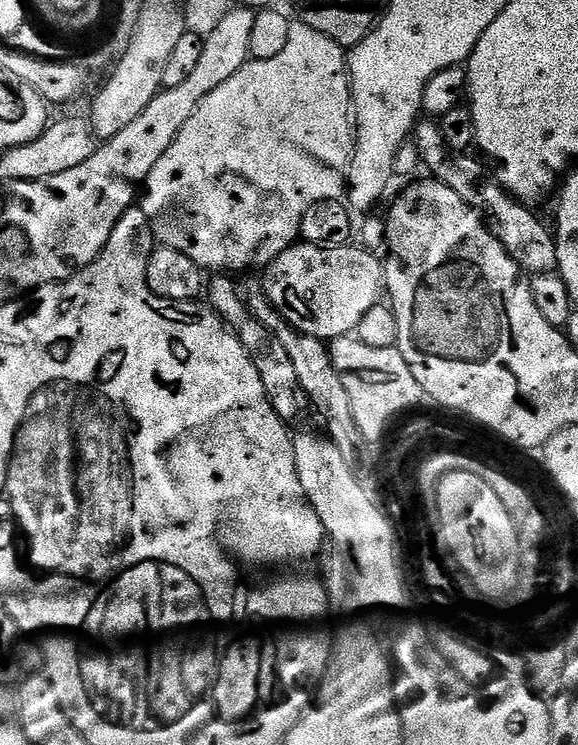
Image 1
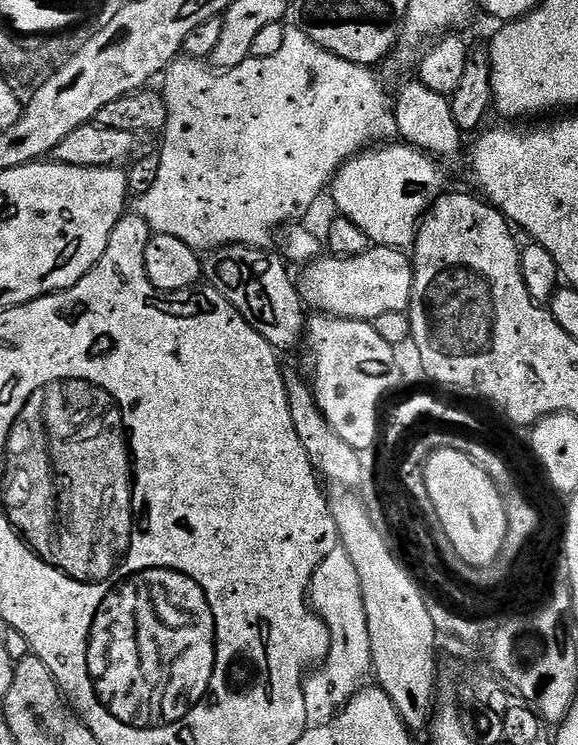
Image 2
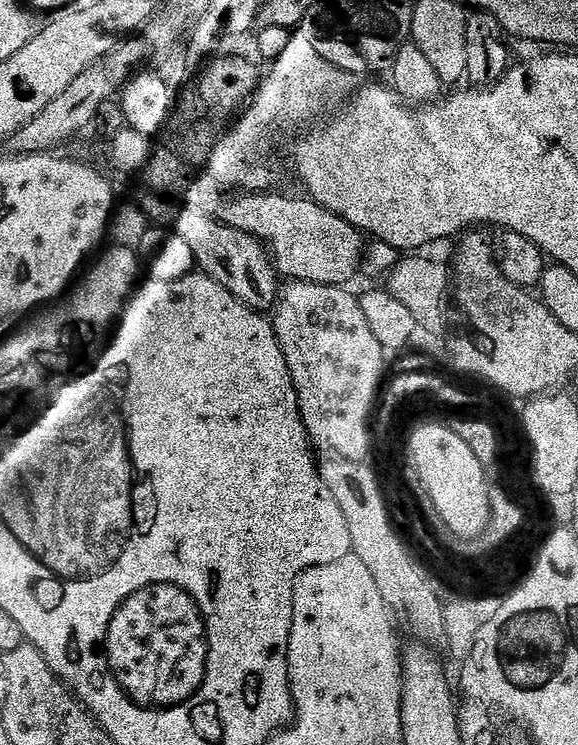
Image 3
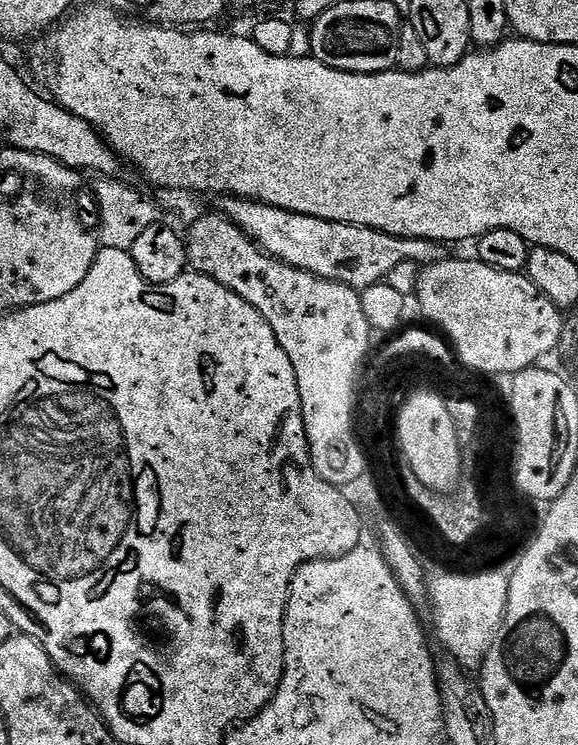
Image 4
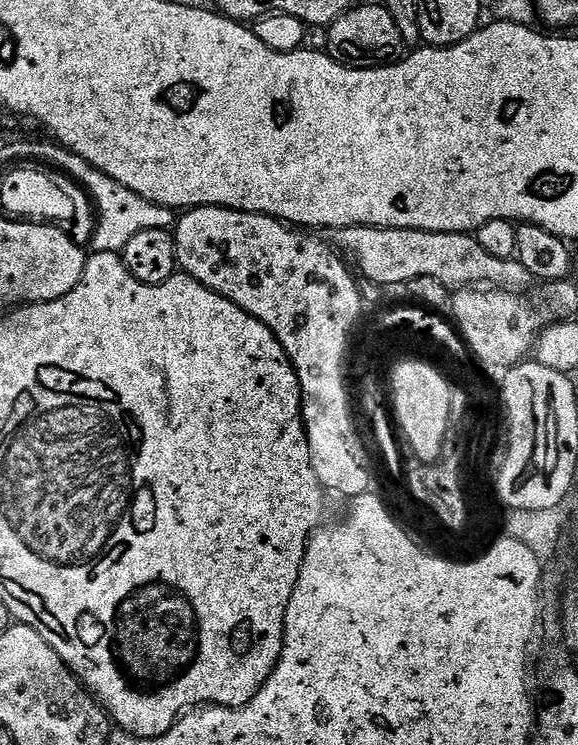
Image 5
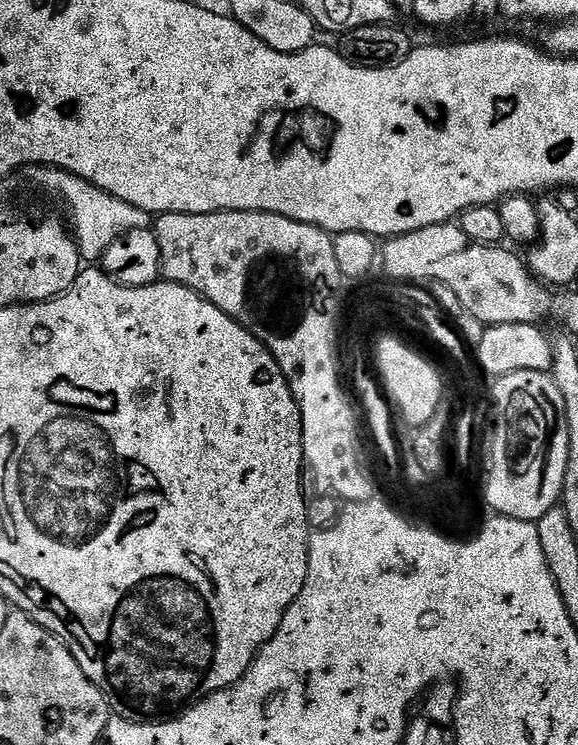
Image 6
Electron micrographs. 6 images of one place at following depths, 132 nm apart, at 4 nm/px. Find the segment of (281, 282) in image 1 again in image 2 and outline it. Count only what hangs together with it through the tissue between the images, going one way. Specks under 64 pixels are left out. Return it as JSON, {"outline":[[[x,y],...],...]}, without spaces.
{"outline":[[[369,247],[367,252],[357,256],[321,255],[303,265],[301,276],[298,276],[300,299],[309,309],[329,316],[341,316],[351,320],[373,322],[387,312],[407,313],[410,294],[412,293],[412,261],[407,251],[398,248]]]}

